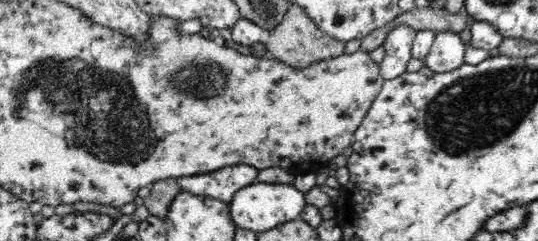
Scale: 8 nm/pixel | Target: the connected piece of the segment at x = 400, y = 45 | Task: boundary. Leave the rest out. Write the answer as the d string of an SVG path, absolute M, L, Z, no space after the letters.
M406 25L396 26L387 36L383 43L385 54L379 63L380 76L385 80L394 79L406 72L408 61L412 59L412 46L415 40L416 32Z

